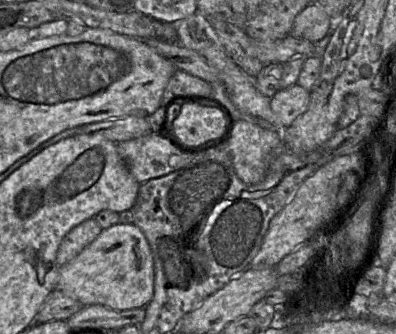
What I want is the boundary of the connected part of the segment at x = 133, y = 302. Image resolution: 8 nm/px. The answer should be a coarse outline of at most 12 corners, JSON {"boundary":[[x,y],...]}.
{"boundary":[[118,223],[59,267],[56,289],[124,311],[153,299],[150,245]]}

